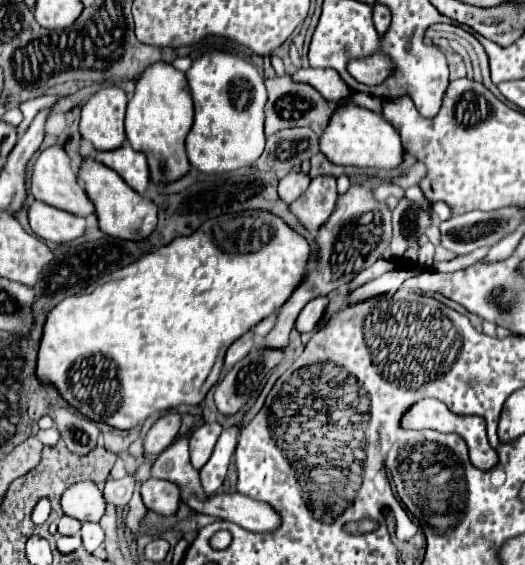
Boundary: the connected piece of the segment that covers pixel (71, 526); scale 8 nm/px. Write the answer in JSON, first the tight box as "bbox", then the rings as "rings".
{"bbox":[59,516,81,536],"rings":[[[63,516],[59,520],[59,534],[63,534],[63,536],[75,536],[75,534],[79,534],[79,528],[81,528],[81,524],[75,518]]]}

